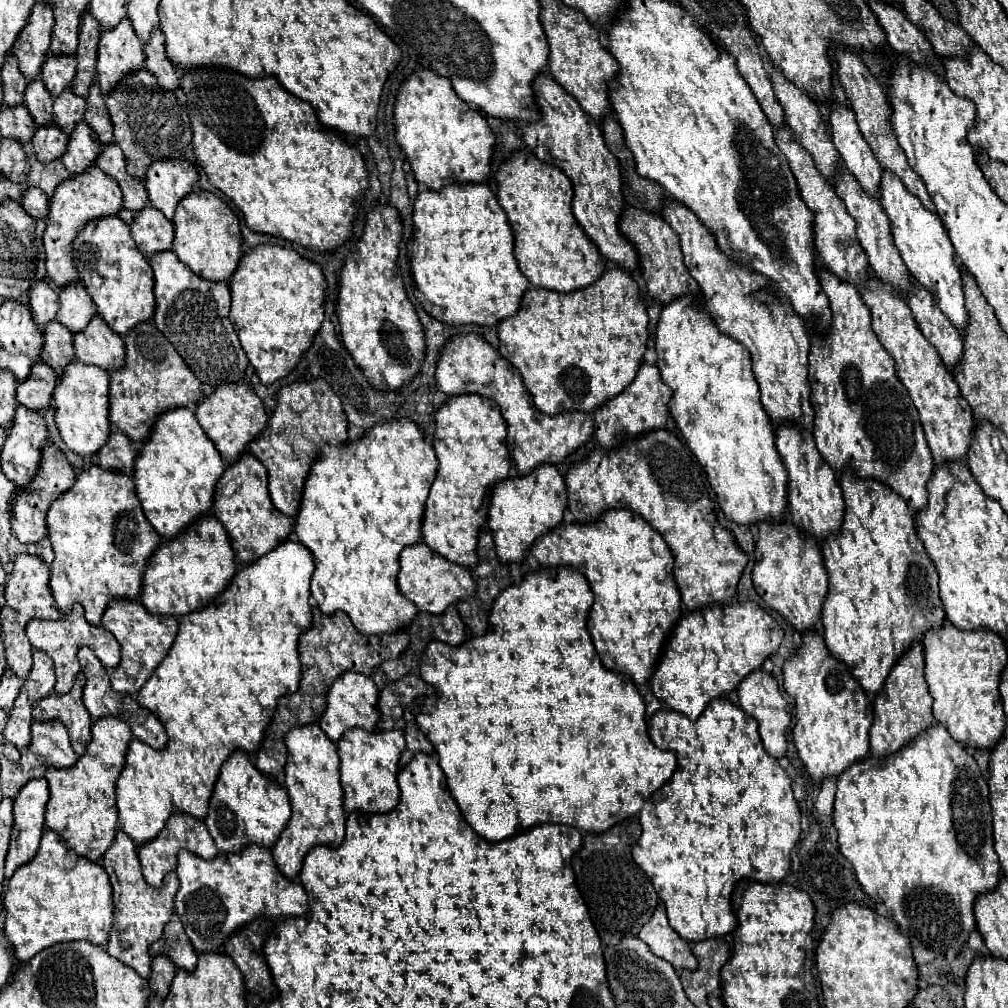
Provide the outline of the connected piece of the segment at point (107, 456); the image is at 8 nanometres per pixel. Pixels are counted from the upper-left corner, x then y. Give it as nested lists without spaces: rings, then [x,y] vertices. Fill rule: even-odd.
[[[112,432],[110,442],[98,452],[96,464],[104,470],[112,470],[116,474],[134,474],[134,460],[138,456],[140,448],[134,448],[134,442],[122,434],[122,432]]]

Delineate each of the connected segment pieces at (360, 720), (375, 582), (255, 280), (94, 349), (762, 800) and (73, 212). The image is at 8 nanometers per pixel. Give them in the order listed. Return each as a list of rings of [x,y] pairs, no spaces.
[[[346,672],[332,684],[332,688],[328,692],[328,706],[320,718],[320,728],[326,732],[326,736],[332,742],[338,742],[340,736],[352,728],[364,728],[364,730],[374,732],[378,720],[380,720],[380,716],[378,716],[378,688],[376,688],[374,680],[368,676],[356,674],[356,672]]]
[[[394,420],[394,422],[386,422],[386,424],[378,424],[374,426],[372,430],[366,432],[364,438],[360,438],[358,442],[354,444],[326,444],[316,462],[312,464],[312,470],[308,474],[308,480],[306,480],[306,486],[304,486],[304,496],[302,496],[302,504],[300,504],[300,512],[296,516],[296,528],[294,528],[294,534],[298,538],[298,542],[302,546],[306,546],[314,558],[314,574],[312,574],[312,584],[310,584],[310,590],[312,590],[312,596],[314,600],[318,602],[318,608],[322,610],[322,614],[334,614],[338,610],[346,612],[350,616],[350,620],[354,622],[354,626],[358,628],[358,632],[362,632],[364,636],[372,636],[372,634],[386,634],[386,632],[398,632],[398,628],[404,628],[408,626],[414,616],[418,614],[418,608],[414,606],[414,602],[410,602],[408,598],[404,598],[398,590],[398,584],[396,584],[396,578],[398,578],[398,572],[400,572],[400,552],[406,548],[406,546],[412,546],[412,544],[418,544],[422,542],[422,534],[420,534],[420,526],[422,526],[422,516],[424,516],[424,506],[426,506],[426,498],[428,498],[428,492],[430,492],[430,486],[436,478],[436,468],[438,468],[438,460],[436,460],[436,454],[434,454],[434,448],[430,444],[424,442],[424,436],[422,432],[418,430],[418,426],[412,422],[412,420]]]
[[[264,244],[242,256],[230,290],[230,320],[258,378],[266,386],[286,378],[310,348],[324,320],[326,280],[320,266],[304,260],[292,248]]]
[[[94,316],[86,330],[74,336],[74,348],[82,364],[92,364],[106,372],[122,368],[126,360],[124,338],[112,332],[100,316]]]
[[[726,698],[712,700],[696,722],[674,710],[658,710],[650,722],[650,738],[656,746],[676,754],[678,768],[640,812],[642,836],[632,848],[634,862],[650,876],[666,906],[670,926],[686,942],[726,936],[738,924],[730,904],[734,886],[748,878],[766,884],[782,882],[790,872],[790,854],[802,832],[790,778],[778,760],[764,750],[756,720]]]
[[[98,166],[88,168],[86,172],[72,176],[70,180],[62,182],[52,200],[50,200],[50,212],[46,218],[46,232],[44,232],[44,250],[46,250],[46,270],[48,278],[58,286],[64,288],[66,284],[78,280],[78,270],[74,268],[74,256],[72,256],[72,242],[78,236],[78,232],[88,224],[90,220],[98,220],[104,216],[116,216],[122,210],[122,190],[118,182],[110,176],[106,176]]]

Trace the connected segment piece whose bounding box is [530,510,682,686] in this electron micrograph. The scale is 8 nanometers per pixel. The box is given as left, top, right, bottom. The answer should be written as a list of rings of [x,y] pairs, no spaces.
[[[608,510],[596,524],[560,524],[556,530],[538,538],[530,552],[546,568],[570,566],[584,574],[596,596],[588,630],[602,664],[612,672],[630,676],[636,686],[644,686],[650,680],[650,672],[654,672],[654,664],[658,664],[662,644],[670,640],[670,632],[682,616],[680,592],[672,574],[674,556],[662,536],[632,510]]]

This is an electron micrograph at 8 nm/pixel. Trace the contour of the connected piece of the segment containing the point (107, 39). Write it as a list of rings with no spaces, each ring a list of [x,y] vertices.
[[[122,20],[114,30],[102,32],[96,64],[100,92],[104,96],[112,92],[122,76],[130,76],[130,72],[144,68],[144,60],[142,42],[134,36],[130,20]]]

